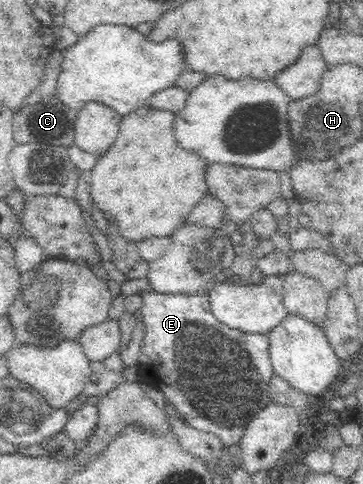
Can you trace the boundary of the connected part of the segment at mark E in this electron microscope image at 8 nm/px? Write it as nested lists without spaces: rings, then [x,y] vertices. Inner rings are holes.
[[[141,291],[140,316],[145,324],[139,341],[138,373],[160,388],[183,422],[193,428],[220,436],[229,446],[240,441],[250,418],[270,400],[270,381],[274,367],[269,352],[268,334],[245,333],[219,321],[211,311],[210,296],[198,292]]]

